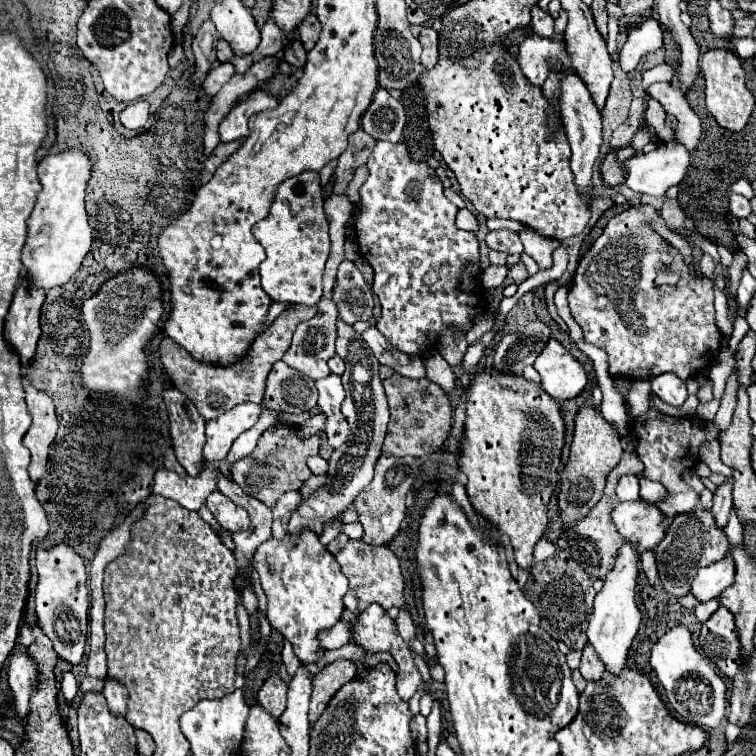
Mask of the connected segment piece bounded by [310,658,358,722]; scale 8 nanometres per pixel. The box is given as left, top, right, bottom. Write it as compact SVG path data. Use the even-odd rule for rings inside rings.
M336 660L332 664L326 664L318 674L314 674L314 690L310 696L310 722L322 714L326 708L326 702L334 696L334 692L354 678L358 670L358 664L354 660Z

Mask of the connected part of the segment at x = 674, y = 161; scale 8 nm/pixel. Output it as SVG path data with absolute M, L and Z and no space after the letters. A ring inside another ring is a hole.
M680 142L660 144L656 150L632 156L626 168L626 186L638 194L664 196L670 186L680 184L686 174L690 154Z

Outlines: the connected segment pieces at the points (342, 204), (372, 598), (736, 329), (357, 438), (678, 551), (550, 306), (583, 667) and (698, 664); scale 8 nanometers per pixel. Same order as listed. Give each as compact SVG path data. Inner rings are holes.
M332 194L324 200L324 212L330 222L330 242L332 242L330 256L326 262L326 272L324 272L324 284L328 286L334 286L338 264L344 258L344 232L346 232L346 224L352 214L352 208L354 204L346 194Z
M350 540L336 554L336 560L342 566L342 572L350 582L350 588L344 596L344 606L352 614L366 610L370 604L380 604L386 610L390 610L392 606L402 608L402 604L404 604L404 578L400 572L400 562L388 546L370 546L366 542Z
M737 317L733 323L733 332L728 345L732 348L734 354L737 352L738 344L749 330L749 325L745 317Z
M338 318L338 338L336 338L336 354L346 362L346 370L342 374L342 384L346 390L346 400L342 404L342 414L350 422L352 436L350 442L330 456L330 470L328 472L338 472L326 486L318 488L316 494L312 494L308 500L300 502L300 506L292 512L288 520L288 532L292 536L302 534L304 530L312 530L314 534L322 534L322 524L326 520L336 518L342 510L346 510L356 494L364 490L364 486L372 480L374 464L382 456L382 442L386 436L386 426L390 422L390 410L384 394L382 380L378 376L378 360L374 358L372 350L366 346L362 336L358 336L352 326L344 324Z
M698 506L694 512L678 514L672 520L672 524L668 526L666 538L658 544L658 550L656 550L656 564L658 564L660 582L666 588L666 592L674 594L676 598L686 596L688 594L688 580L694 578L698 568L722 560L726 556L726 552L728 552L728 538L724 534L724 530L716 524L710 510L704 510Z
M549 283L545 287L544 292L545 292L546 305L547 305L548 312L551 315L551 317L554 319L554 321L561 327L561 329L564 332L569 333L566 323L558 315L556 306L554 304L554 295L558 290L558 288L559 285L557 283Z
M588 644L582 650L582 664L578 668L586 680L598 680L604 672L602 662L598 662L598 654L594 654L594 648Z
M674 626L668 630L652 648L650 666L658 674L670 708L678 714L682 722L700 726L702 730L714 730L726 716L726 684L718 676L718 672L708 666L698 654L690 632L684 626Z

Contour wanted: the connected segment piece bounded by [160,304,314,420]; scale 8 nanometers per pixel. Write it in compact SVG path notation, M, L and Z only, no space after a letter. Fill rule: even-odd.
M296 304L288 310L284 310L268 330L264 330L258 340L252 344L252 348L248 350L246 358L242 358L240 362L236 362L234 366L228 368L220 368L220 366L206 366L194 358L190 358L190 354L186 354L186 350L182 350L182 346L178 346L172 338L164 338L160 344L160 356L162 356L162 364L172 380L172 384L186 394L186 398L190 398L190 402L194 402L194 406L198 408L198 412L202 414L204 420L212 420L216 416L220 416L222 412L230 410L236 404L242 404L246 398L262 398L264 396L264 388L266 388L266 376L272 368L274 362L278 362L292 340L292 334L296 330L296 326L302 320L312 318L314 310L310 306L302 306Z

